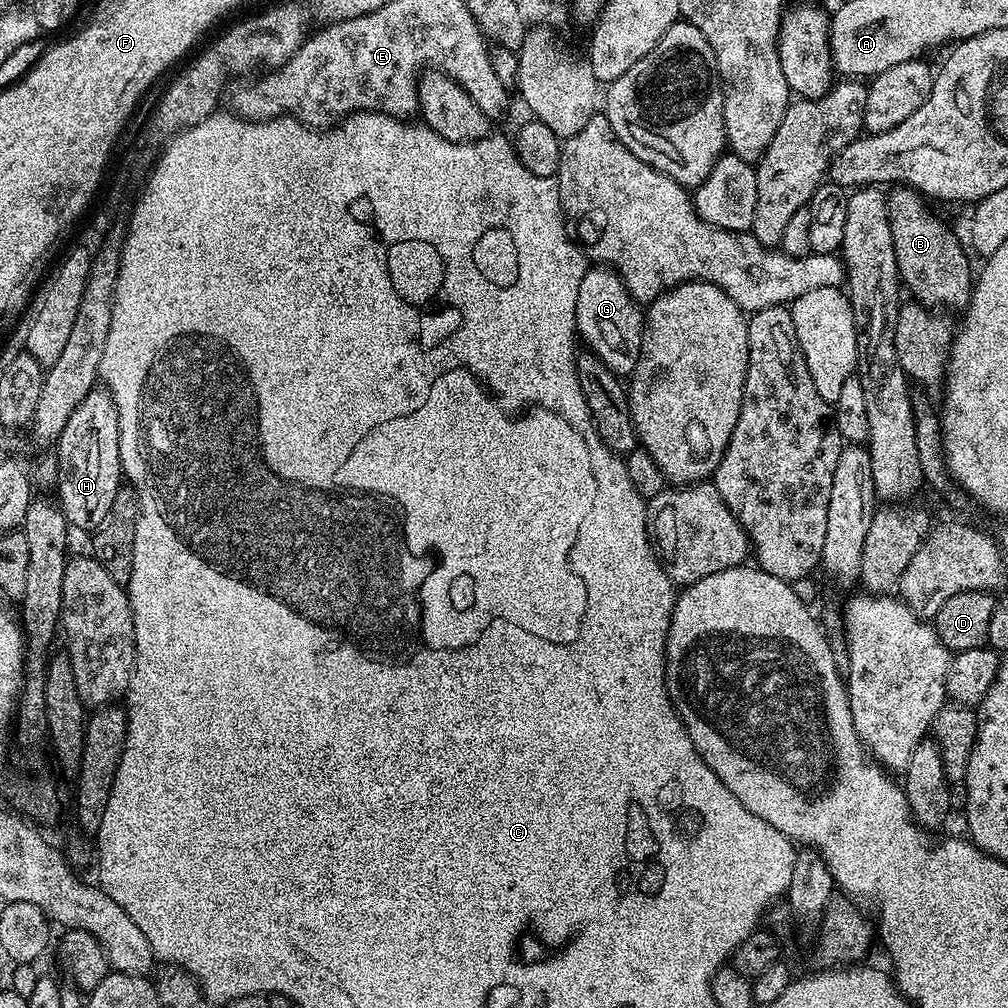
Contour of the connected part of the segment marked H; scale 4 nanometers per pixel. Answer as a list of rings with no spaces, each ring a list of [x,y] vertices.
[[[97,386],[90,394],[86,394],[86,398],[82,398],[78,410],[74,410],[74,414],[70,414],[70,422],[66,422],[56,444],[58,476],[54,492],[60,495],[58,497],[60,509],[73,529],[95,530],[102,522],[102,518],[106,518],[110,505],[114,502],[114,494],[118,494],[118,490],[122,487],[122,469],[120,467],[120,451],[118,450],[119,437],[118,410],[112,403],[112,393],[103,386]]]

